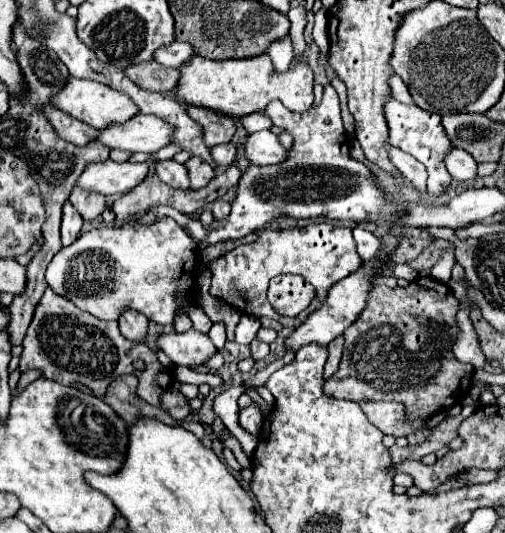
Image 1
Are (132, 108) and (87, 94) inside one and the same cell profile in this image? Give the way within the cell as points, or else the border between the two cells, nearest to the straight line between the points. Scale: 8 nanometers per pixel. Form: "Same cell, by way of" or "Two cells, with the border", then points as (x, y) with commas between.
Same cell, by way of (109, 111)

